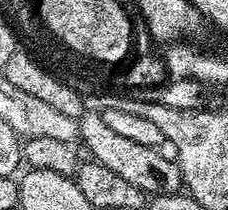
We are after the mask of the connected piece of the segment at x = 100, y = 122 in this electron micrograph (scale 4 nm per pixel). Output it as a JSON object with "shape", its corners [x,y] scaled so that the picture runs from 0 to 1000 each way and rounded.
{"shape":[[[377,543],[351,571],[351,657],[377,676],[377,705],[399,724],[408,757],[452,781],[491,829],[526,829],[579,886],[614,886],[614,905],[645,924],[763,924],[789,895],[789,824],[776,776],[741,738],[689,724],[535,629],[513,629],[478,590],[469,557],[447,543]]]}

